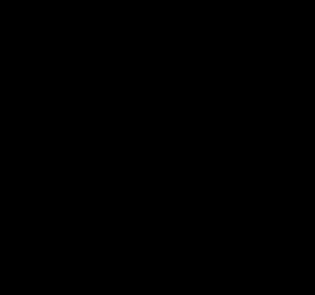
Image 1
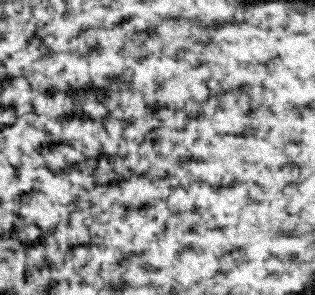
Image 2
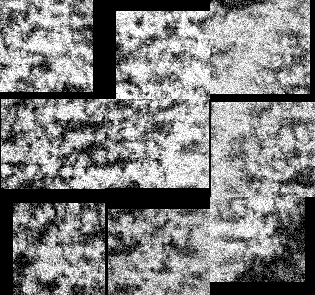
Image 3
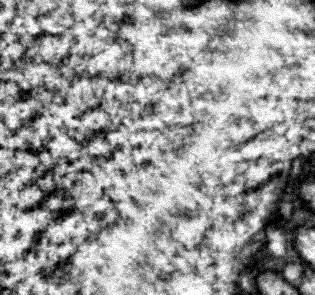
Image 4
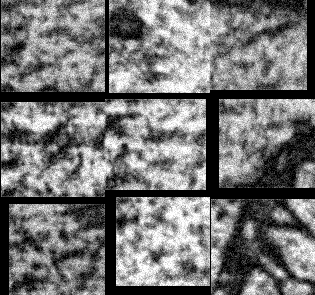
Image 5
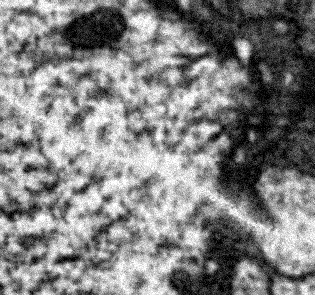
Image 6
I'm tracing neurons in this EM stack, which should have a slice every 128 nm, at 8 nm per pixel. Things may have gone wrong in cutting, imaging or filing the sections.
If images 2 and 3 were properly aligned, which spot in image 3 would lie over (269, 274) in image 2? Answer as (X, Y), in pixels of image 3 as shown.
(264, 259)

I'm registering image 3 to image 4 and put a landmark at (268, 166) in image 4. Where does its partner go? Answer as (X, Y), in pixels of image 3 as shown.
(269, 175)

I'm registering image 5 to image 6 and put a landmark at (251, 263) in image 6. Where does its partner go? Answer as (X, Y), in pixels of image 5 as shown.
(246, 259)

